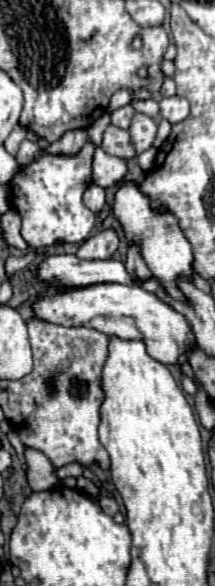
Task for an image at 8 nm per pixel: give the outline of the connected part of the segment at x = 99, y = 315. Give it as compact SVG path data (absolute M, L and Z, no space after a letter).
M91 284L81 288L57 288L53 294L39 298L33 304L33 312L39 320L51 324L87 326L121 340L141 340L145 342L149 356L161 364L177 364L179 354L189 352L195 344L195 336L185 316L161 302L155 294L145 292L141 286Z

